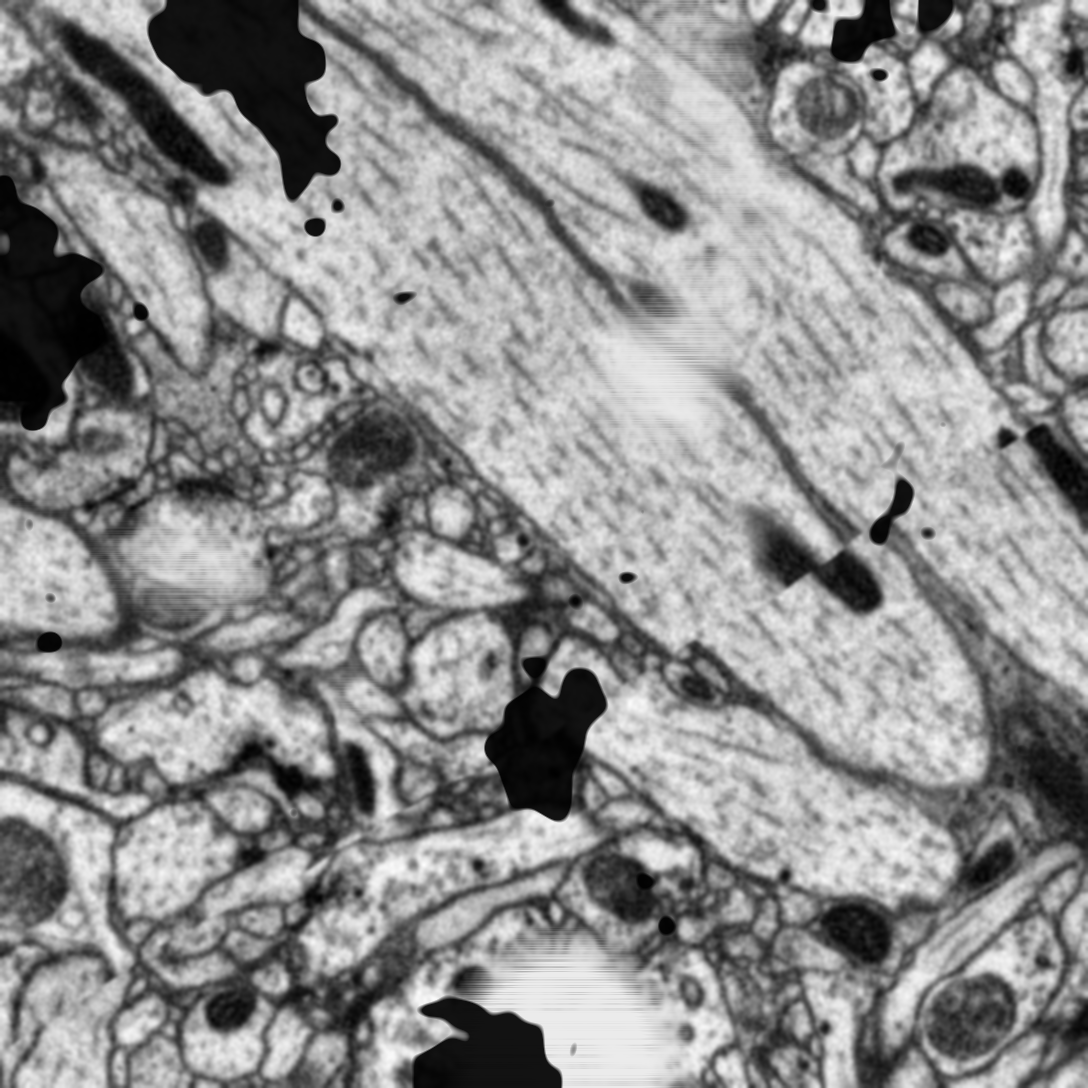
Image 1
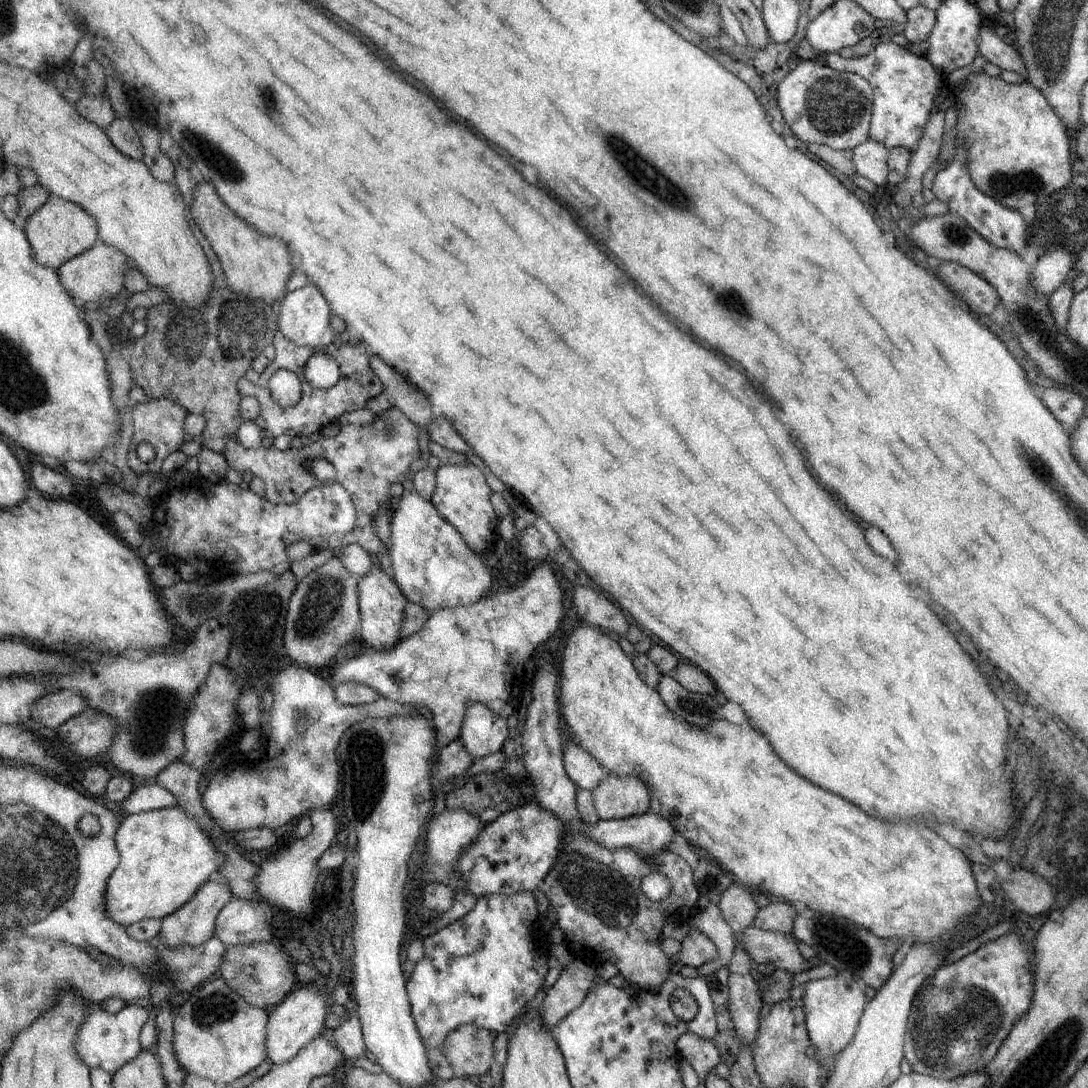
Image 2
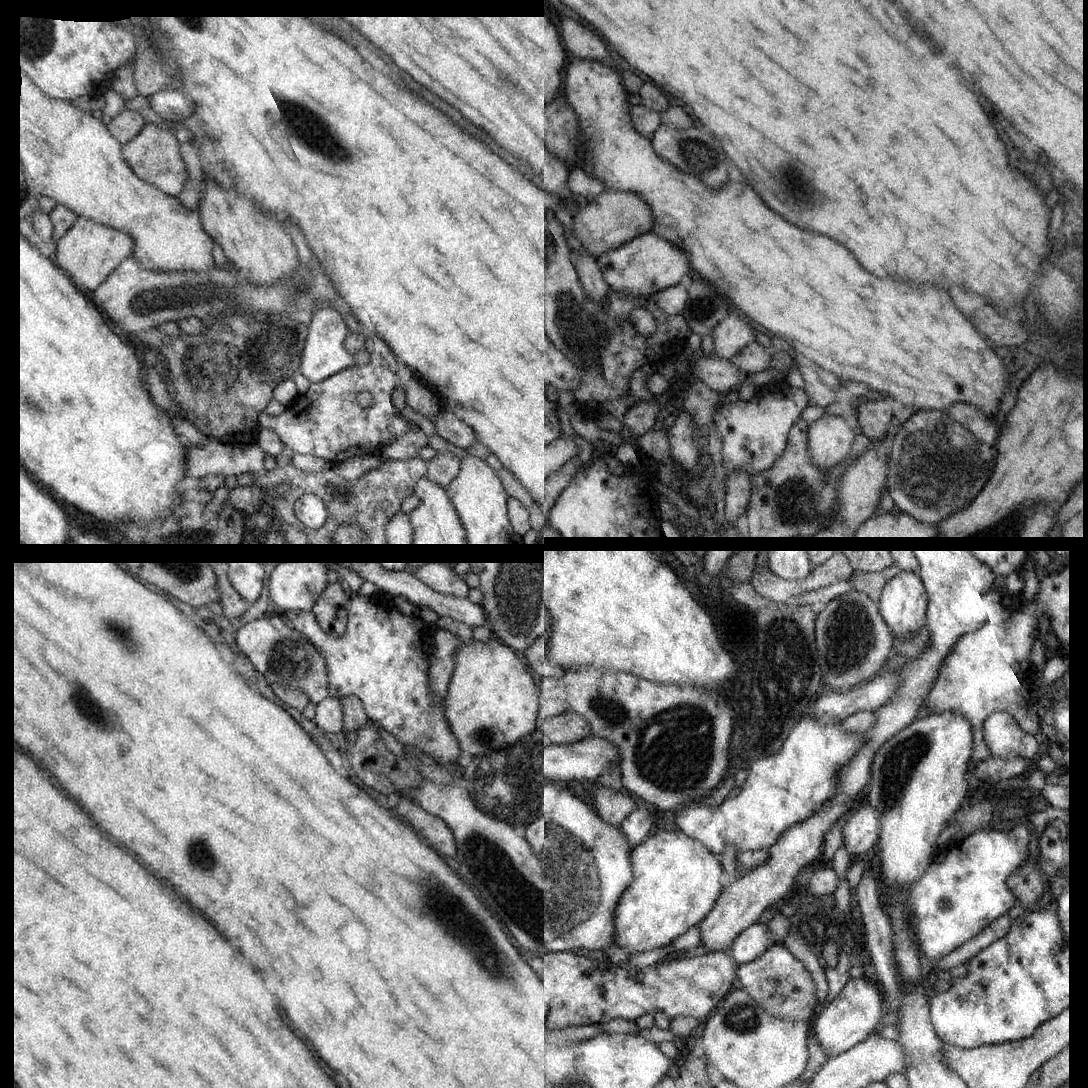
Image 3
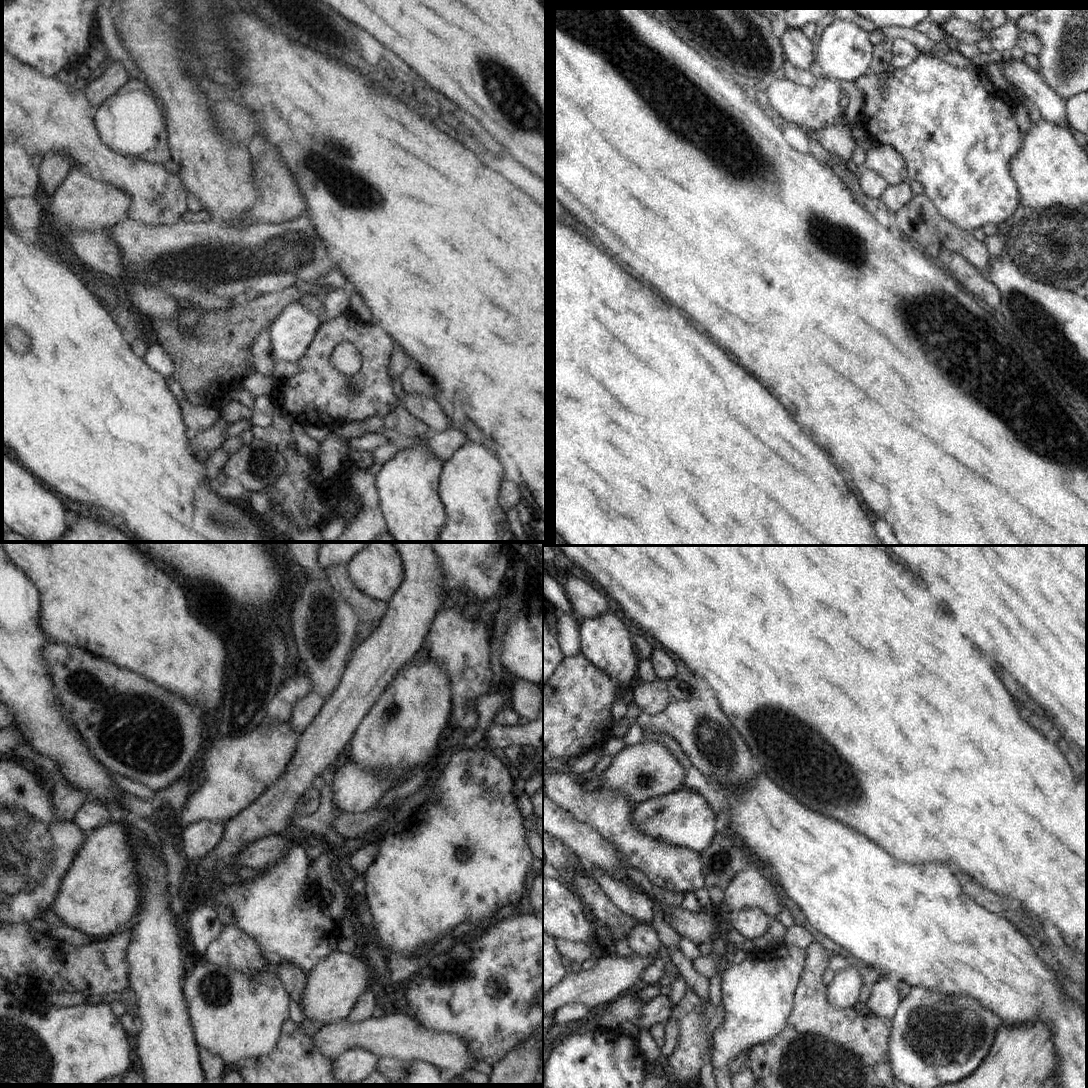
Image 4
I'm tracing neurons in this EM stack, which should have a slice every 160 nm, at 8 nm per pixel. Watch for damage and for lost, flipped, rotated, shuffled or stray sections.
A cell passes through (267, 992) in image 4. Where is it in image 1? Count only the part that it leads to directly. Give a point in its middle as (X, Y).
(223, 1036)

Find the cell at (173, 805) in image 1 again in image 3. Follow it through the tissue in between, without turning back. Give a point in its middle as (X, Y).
(677, 882)

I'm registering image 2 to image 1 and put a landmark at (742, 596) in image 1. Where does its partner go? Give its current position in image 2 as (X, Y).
(755, 588)

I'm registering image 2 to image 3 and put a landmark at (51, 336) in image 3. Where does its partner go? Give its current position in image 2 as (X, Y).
(26, 308)

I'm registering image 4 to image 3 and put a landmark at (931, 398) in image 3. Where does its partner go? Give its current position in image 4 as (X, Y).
(937, 964)

